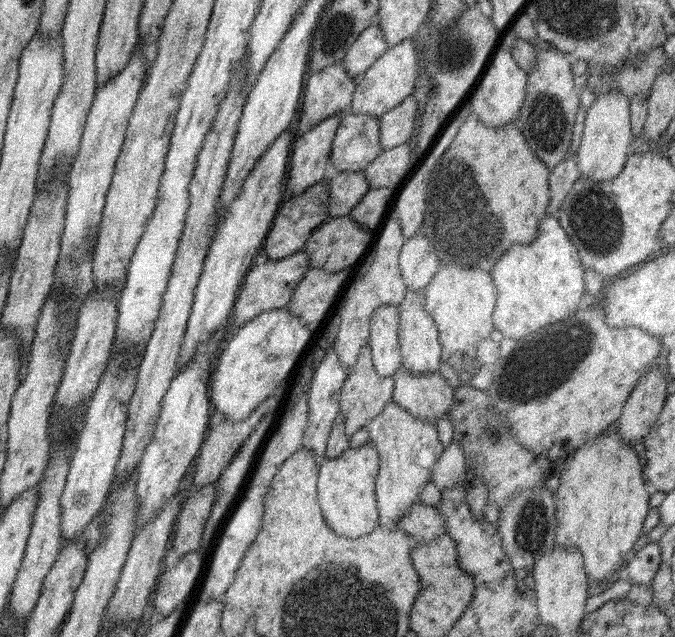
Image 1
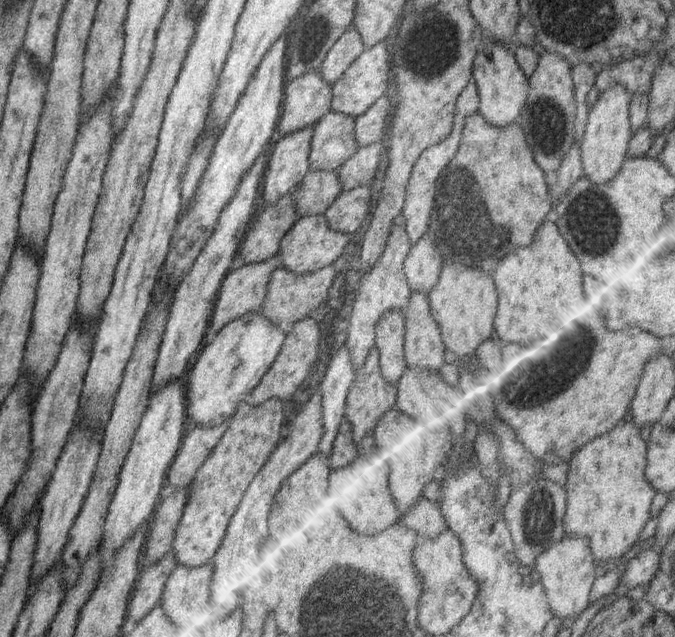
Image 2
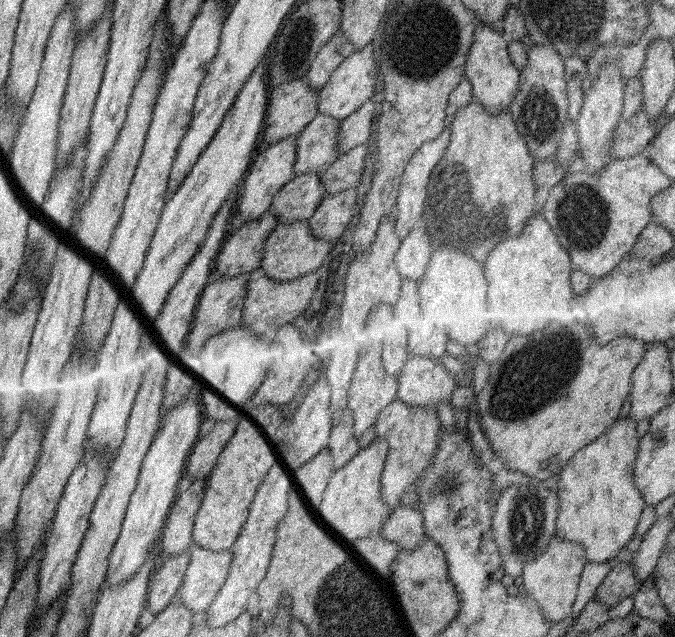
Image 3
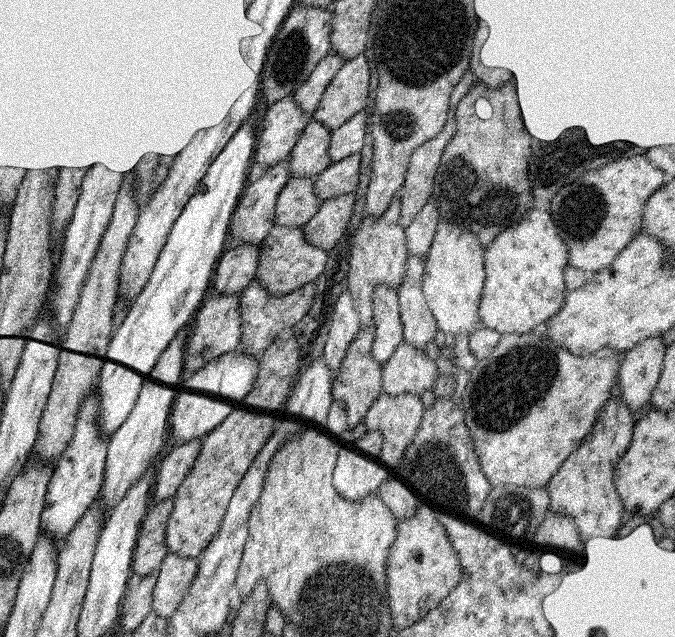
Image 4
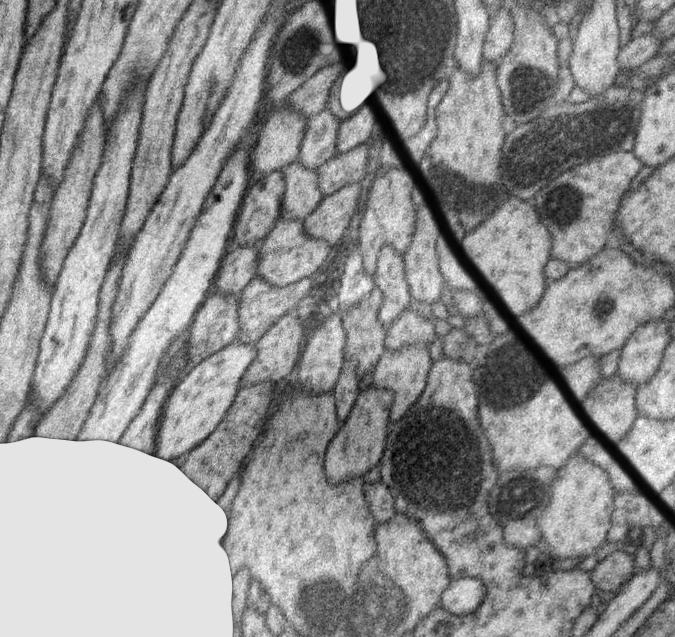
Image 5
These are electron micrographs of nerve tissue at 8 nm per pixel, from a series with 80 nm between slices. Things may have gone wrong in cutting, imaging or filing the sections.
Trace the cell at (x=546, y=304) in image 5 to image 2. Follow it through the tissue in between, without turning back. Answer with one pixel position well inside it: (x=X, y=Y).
(x=665, y=297)

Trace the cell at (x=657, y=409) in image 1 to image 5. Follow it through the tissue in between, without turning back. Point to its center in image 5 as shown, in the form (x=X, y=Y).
(x=644, y=354)

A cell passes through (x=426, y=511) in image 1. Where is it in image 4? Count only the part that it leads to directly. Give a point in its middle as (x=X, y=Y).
(x=398, y=496)

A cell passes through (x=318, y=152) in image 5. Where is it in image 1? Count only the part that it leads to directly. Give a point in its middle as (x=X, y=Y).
(x=358, y=144)

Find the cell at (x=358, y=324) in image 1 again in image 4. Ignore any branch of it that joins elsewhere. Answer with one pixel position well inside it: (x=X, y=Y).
(x=380, y=256)

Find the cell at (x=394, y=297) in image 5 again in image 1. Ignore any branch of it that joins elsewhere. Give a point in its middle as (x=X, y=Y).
(x=383, y=342)

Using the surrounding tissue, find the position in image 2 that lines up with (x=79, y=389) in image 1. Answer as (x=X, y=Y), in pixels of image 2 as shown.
(x=66, y=390)

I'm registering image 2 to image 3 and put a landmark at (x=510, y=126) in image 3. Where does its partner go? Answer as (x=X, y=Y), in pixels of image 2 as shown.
(x=515, y=128)

